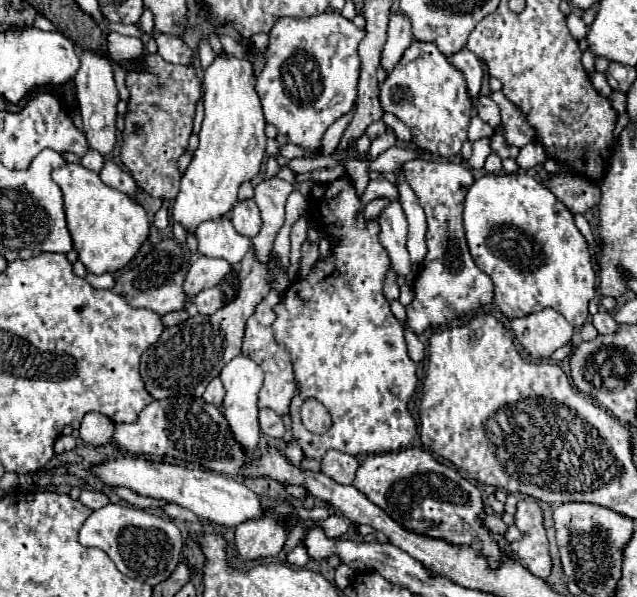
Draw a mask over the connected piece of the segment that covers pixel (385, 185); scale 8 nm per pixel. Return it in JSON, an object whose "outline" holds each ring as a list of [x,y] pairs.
{"outline":[[[370,180],[364,194],[360,198],[362,207],[365,207],[376,197],[385,196],[389,199],[399,199],[396,185],[387,180]]]}

